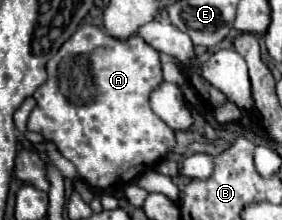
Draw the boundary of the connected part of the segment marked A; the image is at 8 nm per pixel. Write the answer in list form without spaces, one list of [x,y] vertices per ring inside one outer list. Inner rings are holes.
[[[80,26],[58,50],[56,62],[48,62],[48,80],[34,92],[38,104],[30,112],[26,128],[54,142],[58,152],[76,166],[80,180],[90,188],[106,190],[112,188],[112,184],[126,184],[140,174],[140,170],[156,166],[158,160],[176,146],[174,130],[168,128],[148,104],[158,84],[162,84],[160,58],[142,36],[132,36],[122,42],[98,26]]]

